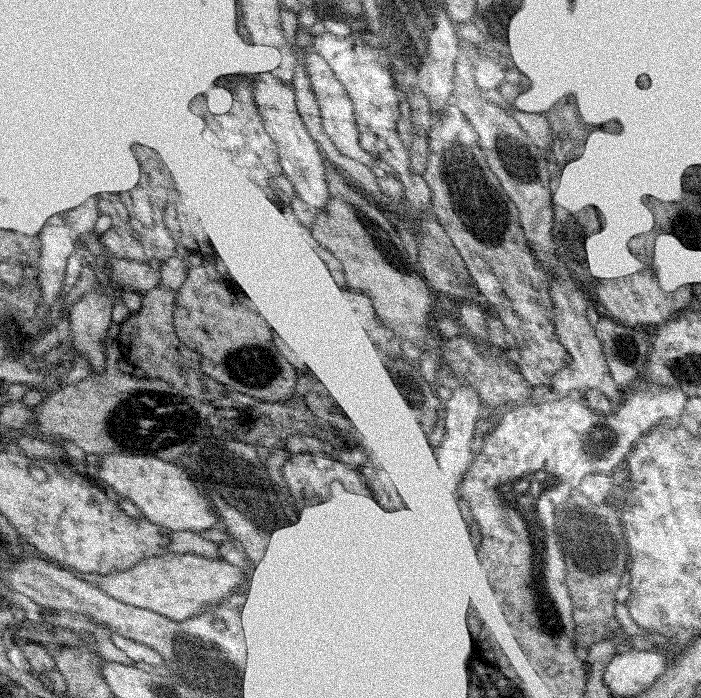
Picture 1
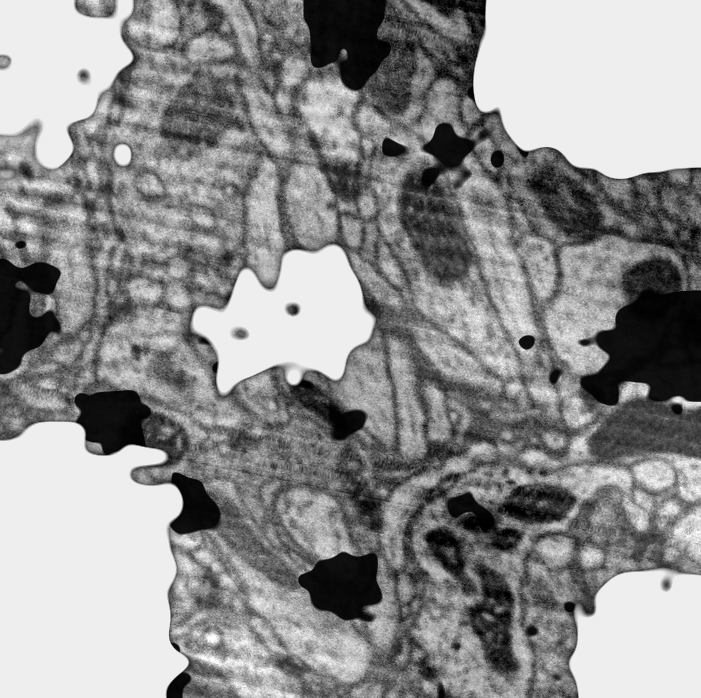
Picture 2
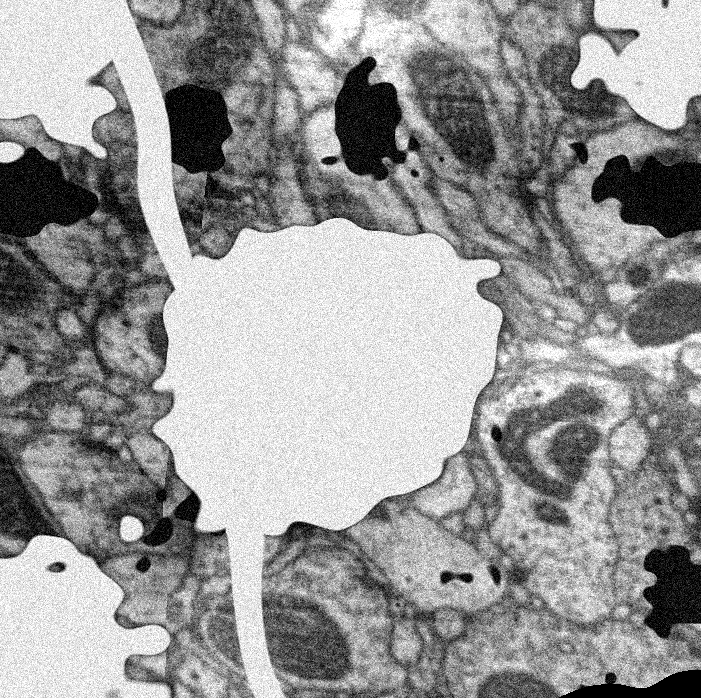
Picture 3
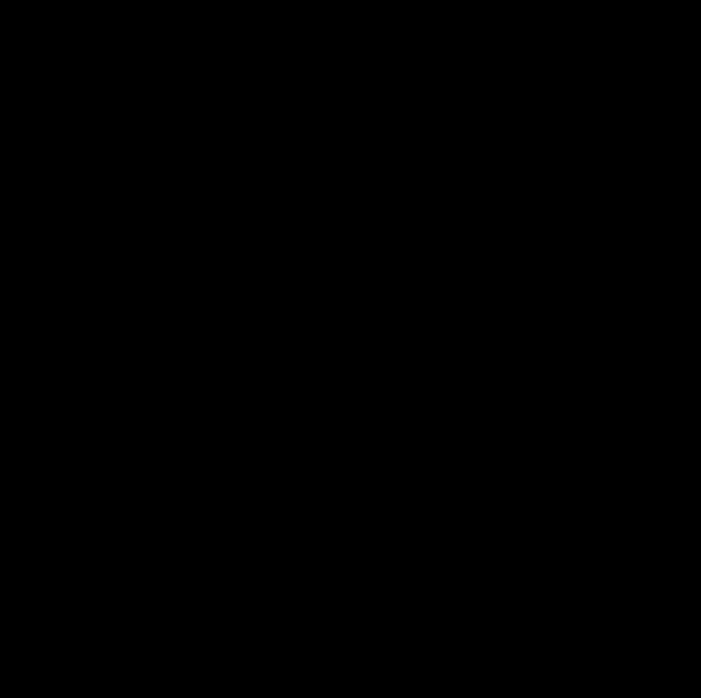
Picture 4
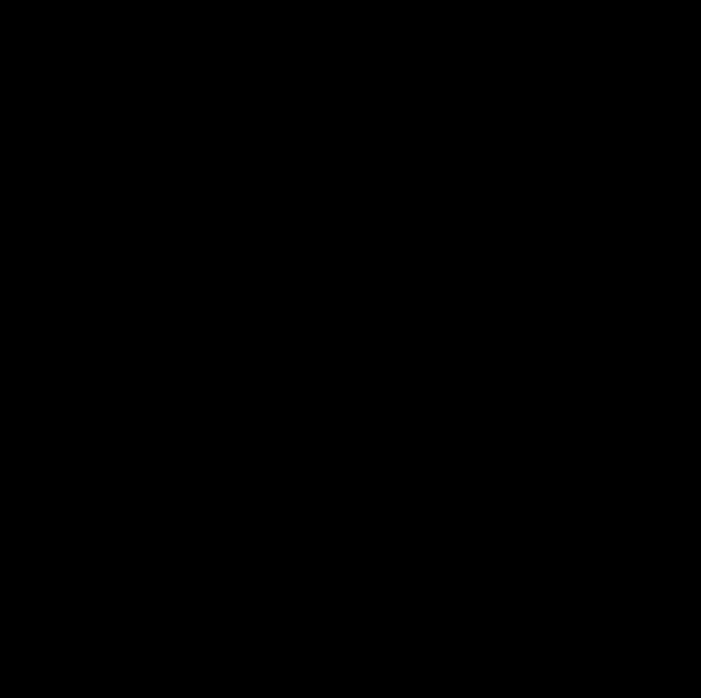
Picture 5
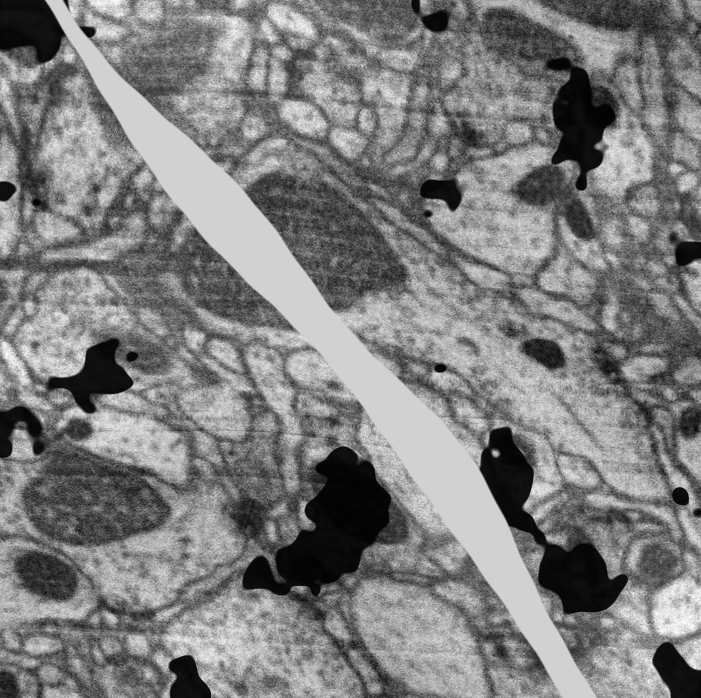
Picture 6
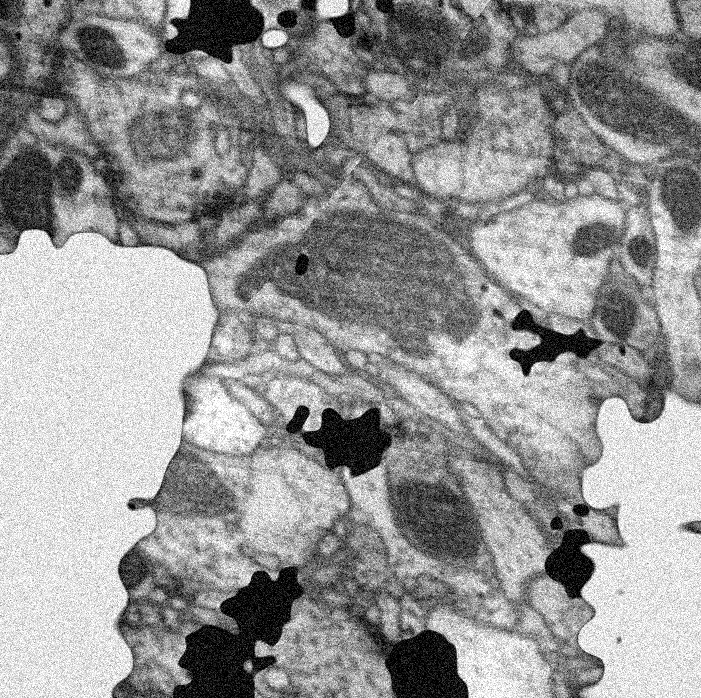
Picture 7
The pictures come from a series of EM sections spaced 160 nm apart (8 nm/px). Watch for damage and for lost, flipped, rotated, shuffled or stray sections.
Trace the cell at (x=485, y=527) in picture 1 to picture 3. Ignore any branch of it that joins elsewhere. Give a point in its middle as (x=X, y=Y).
(x=547, y=442)

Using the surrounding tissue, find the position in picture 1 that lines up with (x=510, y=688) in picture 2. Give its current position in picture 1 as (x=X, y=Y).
(x=556, y=643)

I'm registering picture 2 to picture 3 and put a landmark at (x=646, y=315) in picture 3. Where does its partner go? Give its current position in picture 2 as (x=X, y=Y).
(x=606, y=429)

